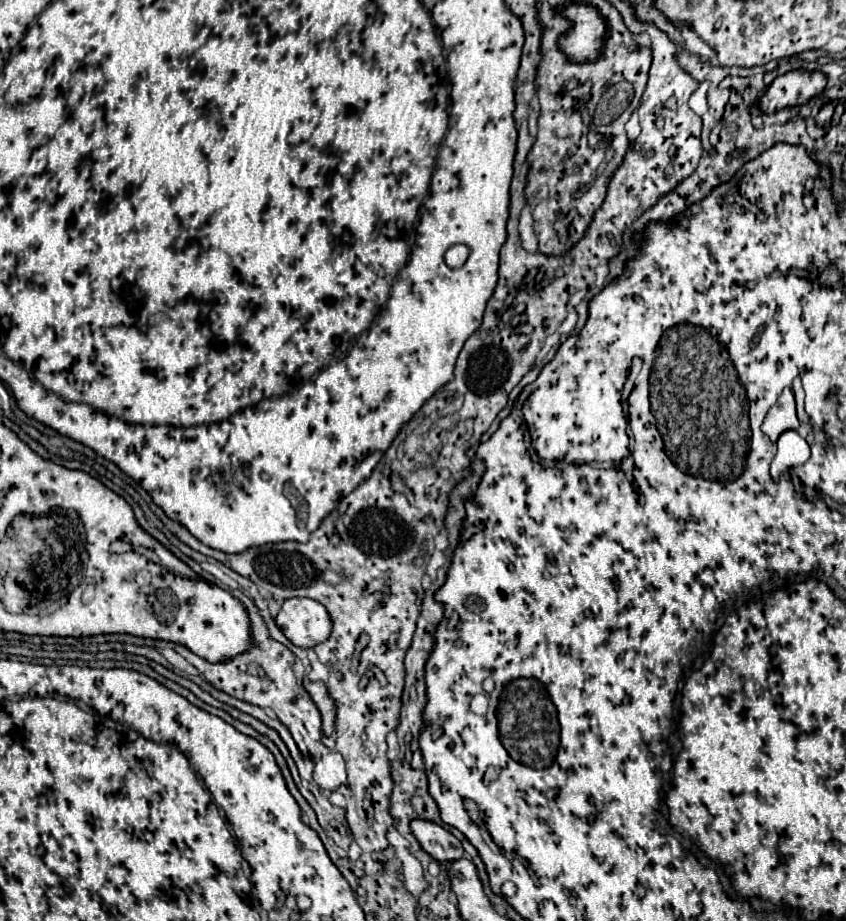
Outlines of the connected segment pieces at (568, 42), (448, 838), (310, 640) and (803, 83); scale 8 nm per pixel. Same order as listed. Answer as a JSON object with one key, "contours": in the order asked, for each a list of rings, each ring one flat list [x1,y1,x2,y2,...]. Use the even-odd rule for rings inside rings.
{"contours":[[[571,3,563,13,575,23,571,31,559,37,559,47,569,55,573,61,593,61,601,49,605,37,605,23,595,13,595,9]],[[413,819,411,831,425,853,437,861,455,861,463,857,461,843,441,825,427,819]],[[307,597,285,599,275,623,293,645,305,649,323,643,331,633,327,609,319,601]],[[787,71,767,85,765,93,759,97,757,107,767,115,789,107,801,107,821,95,826,87,827,75,821,71]]]}

